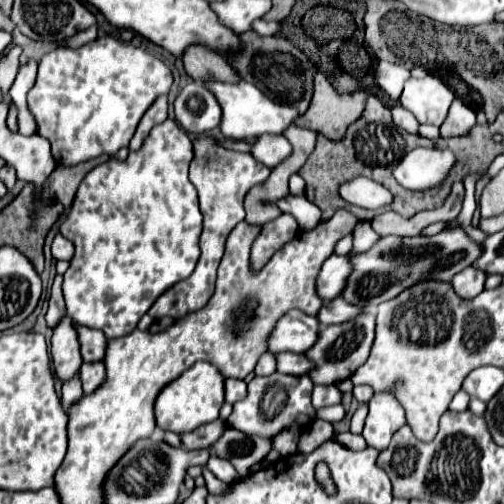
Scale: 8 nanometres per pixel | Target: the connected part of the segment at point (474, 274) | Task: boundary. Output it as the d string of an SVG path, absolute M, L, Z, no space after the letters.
M467 267L465 271L457 273L451 281L455 293L461 297L461 299L473 299L475 295L479 295L483 291L483 283L485 283L487 275L483 271L477 271L477 269L471 269Z

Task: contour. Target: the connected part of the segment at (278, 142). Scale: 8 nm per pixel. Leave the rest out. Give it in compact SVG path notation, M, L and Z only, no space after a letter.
M273 135L259 137L253 143L253 151L251 151L251 155L257 161L261 161L263 165L267 165L269 169L273 169L281 161L285 161L285 157L289 157L289 153L293 153L293 147L289 145L289 141L285 137L273 137Z

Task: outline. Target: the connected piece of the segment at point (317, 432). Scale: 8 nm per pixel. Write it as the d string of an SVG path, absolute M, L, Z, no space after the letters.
M315 419L313 425L301 435L301 439L299 439L299 451L301 453L311 453L313 449L321 447L331 437L333 437L333 425L323 421L323 419Z

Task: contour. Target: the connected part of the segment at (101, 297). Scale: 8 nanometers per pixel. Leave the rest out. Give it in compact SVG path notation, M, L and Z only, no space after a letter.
M167 119L153 127L143 147L131 151L125 161L109 159L85 175L67 221L59 225L61 235L75 243L75 255L63 275L67 315L73 321L89 329L101 329L107 339L123 337L137 327L139 319L163 291L193 273L201 255L199 235L203 229L203 215L199 211L197 191L187 175L191 159L193 147L189 135L177 121Z

